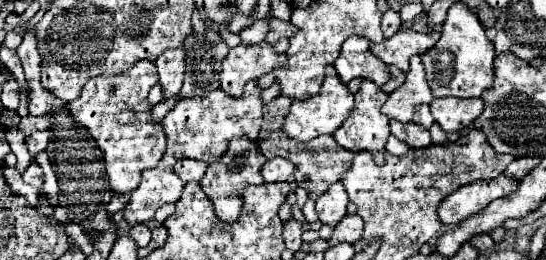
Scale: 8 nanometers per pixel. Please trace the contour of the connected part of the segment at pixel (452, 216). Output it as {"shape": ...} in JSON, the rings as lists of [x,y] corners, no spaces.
{"shape":[[[499,175],[497,179],[489,179],[489,181],[467,183],[459,187],[459,191],[453,191],[441,201],[437,215],[443,225],[457,227],[461,221],[469,219],[471,215],[481,213],[491,201],[499,197],[507,197],[515,189],[517,189],[517,181],[507,179],[505,175]]]}

